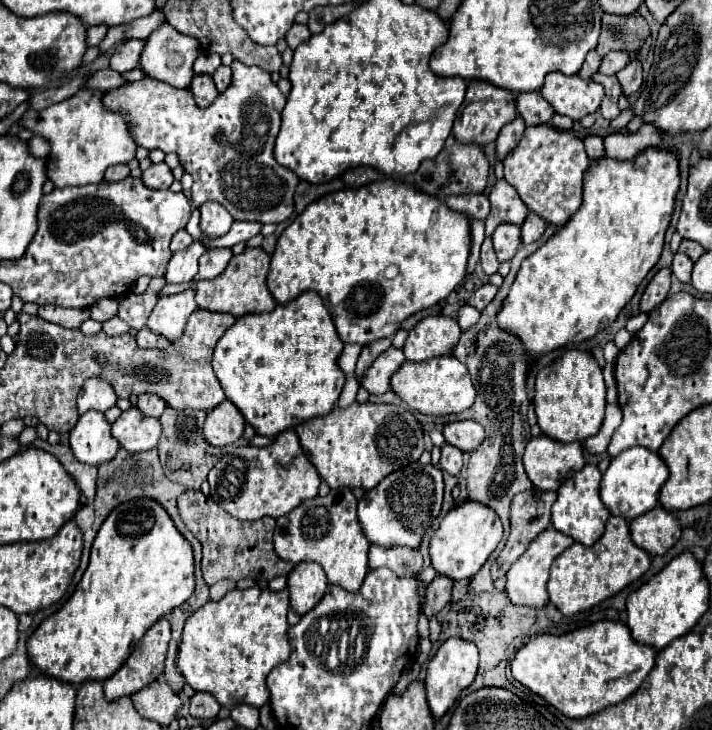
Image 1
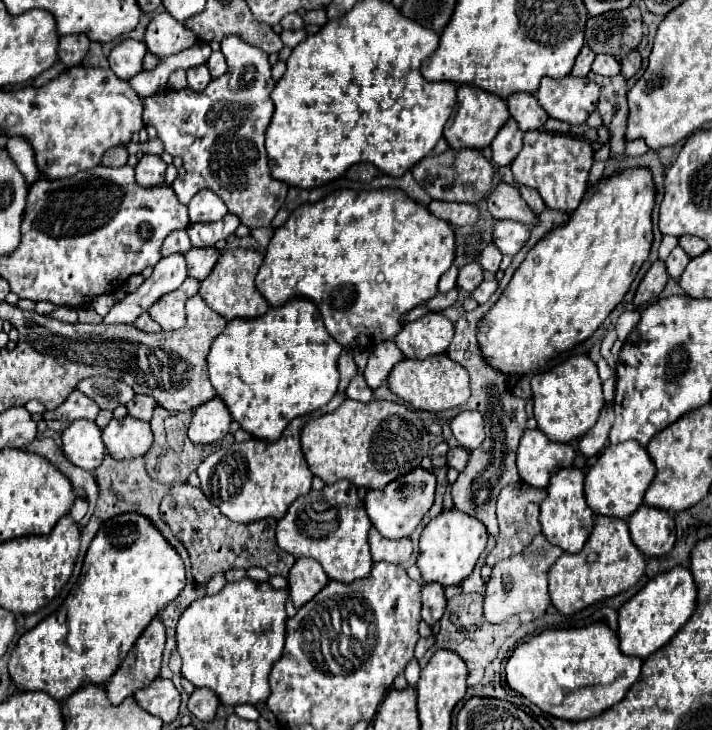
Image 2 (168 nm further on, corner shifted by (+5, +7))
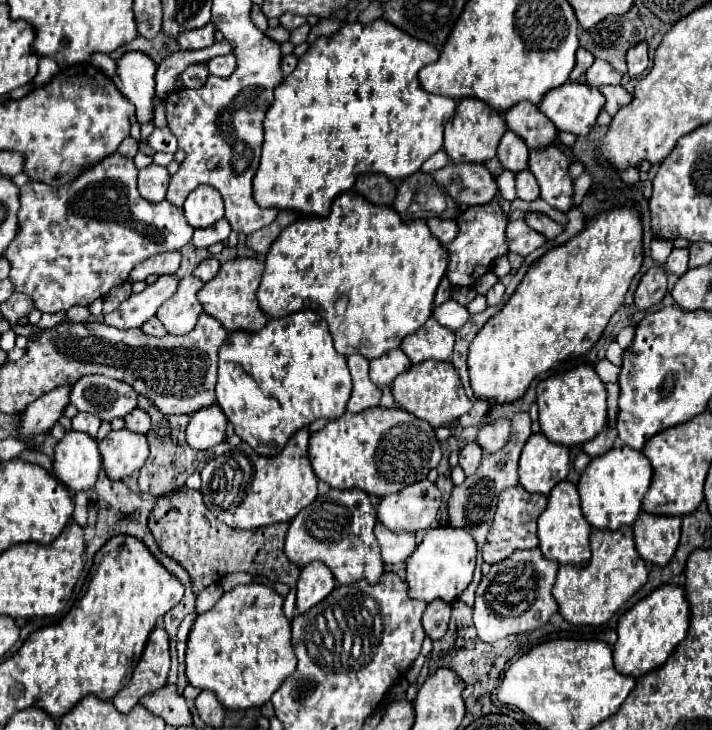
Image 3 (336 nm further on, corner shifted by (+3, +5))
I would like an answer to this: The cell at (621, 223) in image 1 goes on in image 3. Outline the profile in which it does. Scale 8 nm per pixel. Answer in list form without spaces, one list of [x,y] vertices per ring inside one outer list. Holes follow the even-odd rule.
[[[624,206],[612,208],[612,212],[588,222],[586,230],[582,230],[576,238],[564,246],[552,248],[538,262],[534,262],[500,314],[492,316],[472,340],[468,354],[468,374],[474,396],[478,400],[492,400],[494,404],[514,402],[526,394],[530,382],[538,374],[554,368],[568,356],[586,354],[602,336],[612,314],[622,306],[624,294],[642,266],[642,256],[640,214],[634,206]]]

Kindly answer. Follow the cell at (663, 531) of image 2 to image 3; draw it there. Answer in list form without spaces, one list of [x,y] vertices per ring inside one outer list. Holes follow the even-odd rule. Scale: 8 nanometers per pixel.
[[[642,512],[632,524],[638,554],[652,564],[666,566],[680,540],[678,516],[656,516]]]

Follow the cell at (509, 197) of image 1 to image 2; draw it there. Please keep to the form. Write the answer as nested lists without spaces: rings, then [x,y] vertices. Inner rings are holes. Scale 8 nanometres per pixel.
[[[500,182],[488,196],[488,210],[496,220],[516,220],[528,226],[536,224],[536,216],[530,214],[520,190],[508,182]]]

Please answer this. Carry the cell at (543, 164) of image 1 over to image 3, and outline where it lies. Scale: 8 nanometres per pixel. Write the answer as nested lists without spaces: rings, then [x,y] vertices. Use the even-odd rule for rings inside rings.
[[[558,146],[530,154],[528,170],[536,176],[540,186],[540,198],[550,206],[568,212],[572,202],[572,178],[568,176],[568,158]]]

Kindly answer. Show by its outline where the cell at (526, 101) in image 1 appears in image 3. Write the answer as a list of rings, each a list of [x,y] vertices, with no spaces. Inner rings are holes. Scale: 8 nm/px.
[[[520,102],[506,110],[504,120],[508,130],[520,136],[530,150],[544,150],[558,140],[556,126],[530,102]]]

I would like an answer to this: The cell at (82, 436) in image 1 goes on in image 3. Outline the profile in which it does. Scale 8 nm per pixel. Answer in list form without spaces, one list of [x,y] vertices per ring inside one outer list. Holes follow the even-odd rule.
[[[74,430],[66,432],[54,448],[52,470],[70,492],[90,490],[102,470],[98,442]]]

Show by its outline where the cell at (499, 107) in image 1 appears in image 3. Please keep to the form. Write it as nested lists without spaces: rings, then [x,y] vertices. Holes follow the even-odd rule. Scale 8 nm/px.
[[[462,98],[456,106],[454,116],[450,118],[444,130],[444,146],[442,150],[448,154],[452,162],[486,162],[496,156],[496,148],[500,138],[504,136],[506,126],[500,112],[492,110],[488,104],[476,98]]]

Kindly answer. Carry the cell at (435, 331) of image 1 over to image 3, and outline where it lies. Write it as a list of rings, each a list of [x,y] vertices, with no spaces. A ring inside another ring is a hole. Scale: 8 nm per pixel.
[[[432,316],[420,326],[414,334],[406,336],[402,346],[404,354],[412,364],[420,364],[424,360],[450,360],[454,348],[454,332],[440,326]]]

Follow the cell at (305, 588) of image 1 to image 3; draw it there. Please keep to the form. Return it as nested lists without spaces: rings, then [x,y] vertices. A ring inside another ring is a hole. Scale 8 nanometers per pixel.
[[[310,562],[308,566],[302,568],[300,578],[298,578],[298,600],[296,600],[296,610],[304,614],[318,602],[322,602],[336,586],[336,580],[332,572],[322,564],[322,562]]]

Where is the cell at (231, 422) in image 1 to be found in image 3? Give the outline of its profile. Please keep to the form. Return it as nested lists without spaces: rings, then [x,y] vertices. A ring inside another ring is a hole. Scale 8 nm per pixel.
[[[218,404],[202,408],[190,416],[186,426],[186,442],[194,450],[210,450],[226,438],[226,416]]]

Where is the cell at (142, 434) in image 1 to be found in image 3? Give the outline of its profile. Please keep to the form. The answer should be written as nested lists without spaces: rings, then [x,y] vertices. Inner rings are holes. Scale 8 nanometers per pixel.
[[[112,430],[98,444],[102,454],[102,468],[110,480],[124,480],[140,470],[148,458],[148,442],[142,434],[128,430]]]

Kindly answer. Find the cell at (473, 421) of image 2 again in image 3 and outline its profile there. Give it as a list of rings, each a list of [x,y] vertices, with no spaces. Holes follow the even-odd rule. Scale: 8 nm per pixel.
[[[498,418],[496,422],[484,426],[480,432],[478,432],[478,438],[476,442],[482,446],[484,452],[498,452],[506,446],[506,442],[510,440],[510,434],[512,434],[512,428],[510,428],[510,420],[508,418]]]

